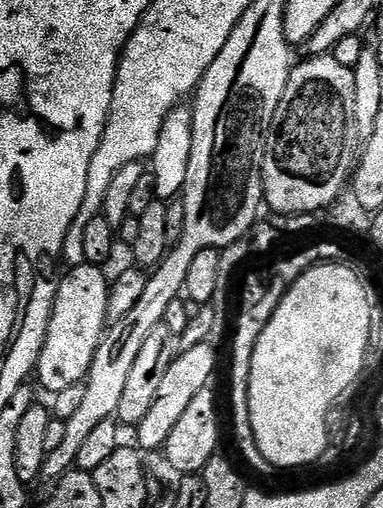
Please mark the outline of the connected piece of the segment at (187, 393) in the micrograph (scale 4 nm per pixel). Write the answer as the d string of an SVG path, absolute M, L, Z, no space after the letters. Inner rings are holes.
M211 341L202 342L190 351L180 353L170 364L169 372L163 377L162 384L159 385L158 396L154 399L154 405L150 412L143 417L138 426L135 427L135 445L141 451L159 451L166 444L170 432L174 432L174 424L178 424L178 419L186 413L186 407L192 403L194 396L202 392L213 381L212 373L216 370L216 350L212 347Z

